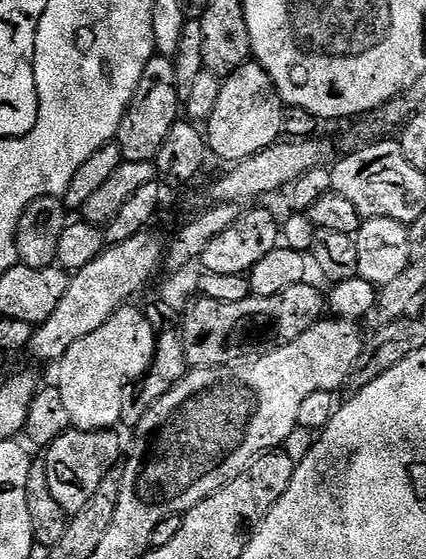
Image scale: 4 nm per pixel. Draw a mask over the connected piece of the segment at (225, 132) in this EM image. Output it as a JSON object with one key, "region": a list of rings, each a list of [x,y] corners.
{"region":[[[255,60],[241,64],[233,74],[223,79],[216,107],[206,121],[209,151],[227,164],[235,164],[270,148],[283,135],[285,107],[285,101],[262,64]]]}

